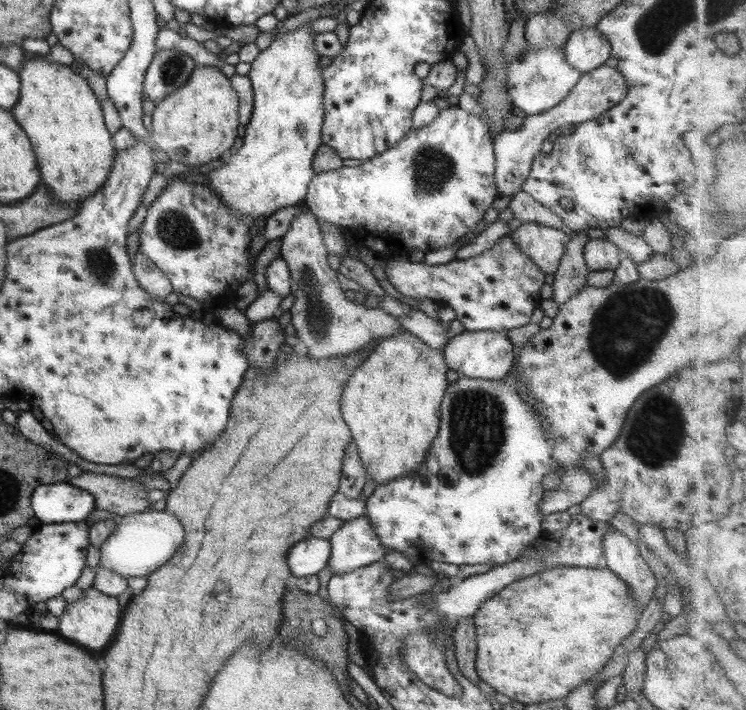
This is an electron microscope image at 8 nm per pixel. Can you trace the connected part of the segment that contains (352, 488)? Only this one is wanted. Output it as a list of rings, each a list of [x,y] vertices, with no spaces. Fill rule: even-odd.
[[[350,442],[350,446],[344,452],[342,458],[342,470],[339,482],[339,490],[346,498],[361,498],[362,488],[366,486],[368,472],[364,468],[364,464],[360,462],[358,450],[354,442]]]

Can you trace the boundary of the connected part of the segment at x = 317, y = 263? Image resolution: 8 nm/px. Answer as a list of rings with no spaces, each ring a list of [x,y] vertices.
[[[304,209],[300,211],[292,223],[288,232],[281,237],[281,257],[290,268],[291,294],[294,295],[294,308],[290,308],[292,323],[295,326],[295,336],[298,337],[299,348],[308,354],[308,357],[316,360],[350,355],[368,345],[372,339],[396,336],[398,332],[404,332],[399,320],[390,316],[380,308],[367,308],[364,304],[357,304],[348,300],[346,291],[339,286],[338,272],[329,265],[329,253],[324,245],[320,226],[316,223],[317,216]]]

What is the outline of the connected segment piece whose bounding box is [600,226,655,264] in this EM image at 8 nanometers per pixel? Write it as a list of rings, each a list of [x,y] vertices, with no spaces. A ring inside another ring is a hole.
[[[620,226],[600,229],[604,231],[604,238],[612,242],[622,254],[628,256],[633,262],[644,263],[655,256],[653,248],[642,236],[636,236]]]

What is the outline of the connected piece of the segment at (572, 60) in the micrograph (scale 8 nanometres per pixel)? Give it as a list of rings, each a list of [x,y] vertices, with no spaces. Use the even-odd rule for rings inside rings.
[[[596,27],[572,31],[563,46],[566,61],[584,74],[604,65],[612,56],[612,46]]]

